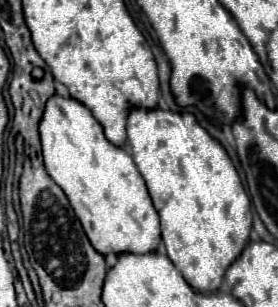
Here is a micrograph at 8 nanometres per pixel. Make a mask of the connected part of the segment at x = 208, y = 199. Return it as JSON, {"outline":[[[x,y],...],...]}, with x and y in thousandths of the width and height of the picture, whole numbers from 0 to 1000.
{"outline":[[[486,349],[464,362],[457,479],[529,596],[550,668],[579,707],[579,779],[594,792],[608,844],[701,948],[781,948],[802,922],[809,876],[874,818],[903,759],[903,648],[888,642],[809,479],[716,407],[694,368],[586,362],[572,349]]]}

